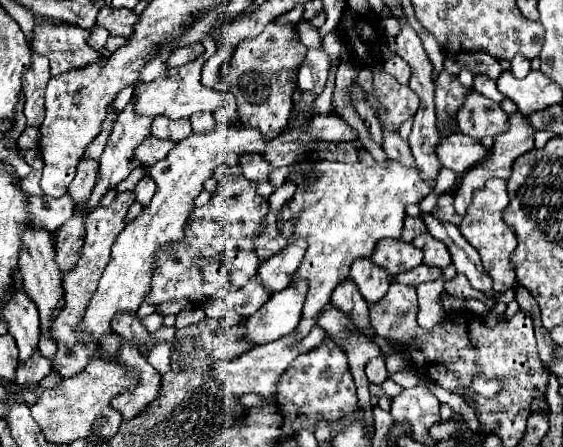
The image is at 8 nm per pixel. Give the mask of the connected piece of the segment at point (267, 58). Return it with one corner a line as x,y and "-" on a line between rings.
270,22
260,36
244,40
228,64
222,66
222,78
238,102
240,122
258,128
262,134
282,132
288,124
294,92
294,82
288,78
288,70
292,70
292,66
298,68
306,54
306,46
292,42
294,34
294,26
276,26

